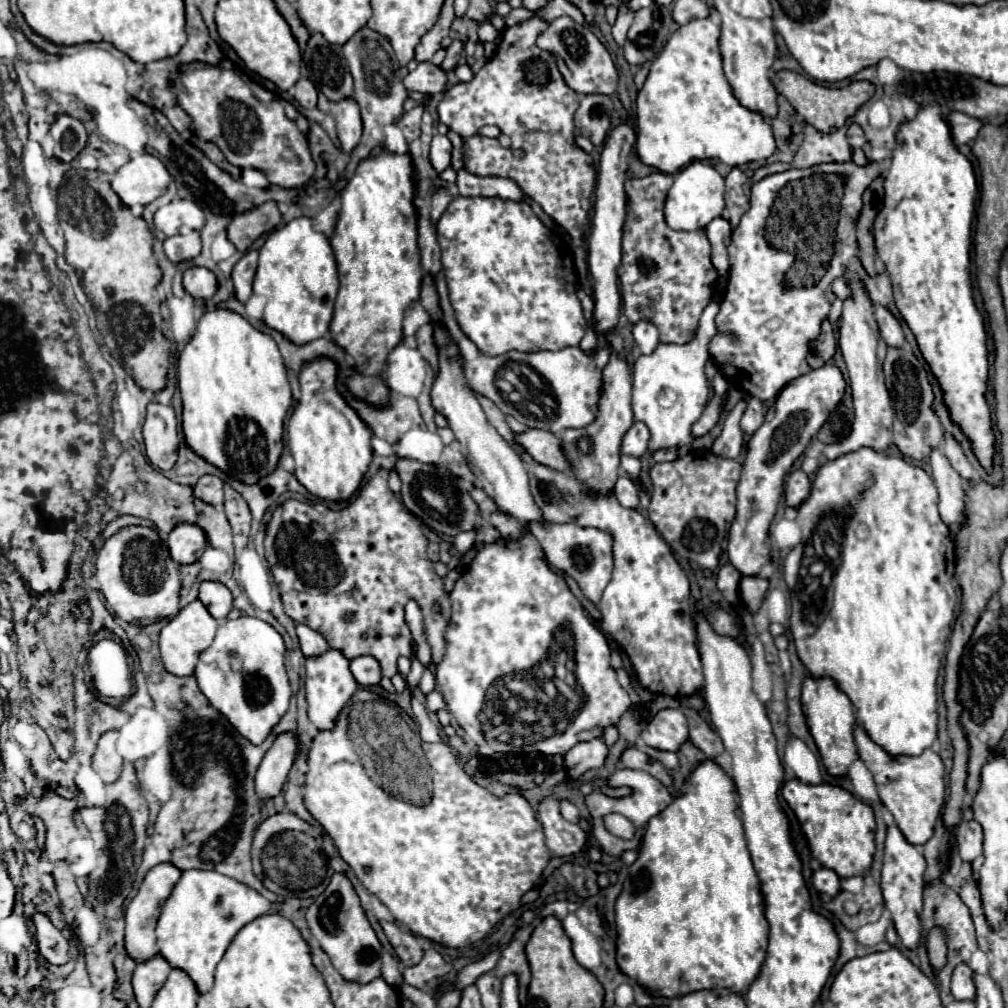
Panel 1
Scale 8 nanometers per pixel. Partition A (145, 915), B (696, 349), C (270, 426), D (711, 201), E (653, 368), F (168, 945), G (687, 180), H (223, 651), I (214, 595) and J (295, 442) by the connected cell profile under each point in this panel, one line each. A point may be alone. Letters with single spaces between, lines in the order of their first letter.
A
B E
C
D G
F
H
I
J

